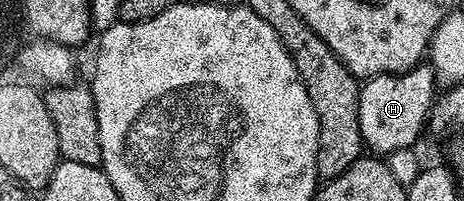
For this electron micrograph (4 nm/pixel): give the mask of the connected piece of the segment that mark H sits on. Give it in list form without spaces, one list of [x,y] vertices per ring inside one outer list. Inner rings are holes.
[[[420,63],[404,73],[381,73],[364,80],[359,90],[359,126],[364,146],[375,155],[412,148],[423,129],[425,133],[436,96],[435,73],[427,63]]]

